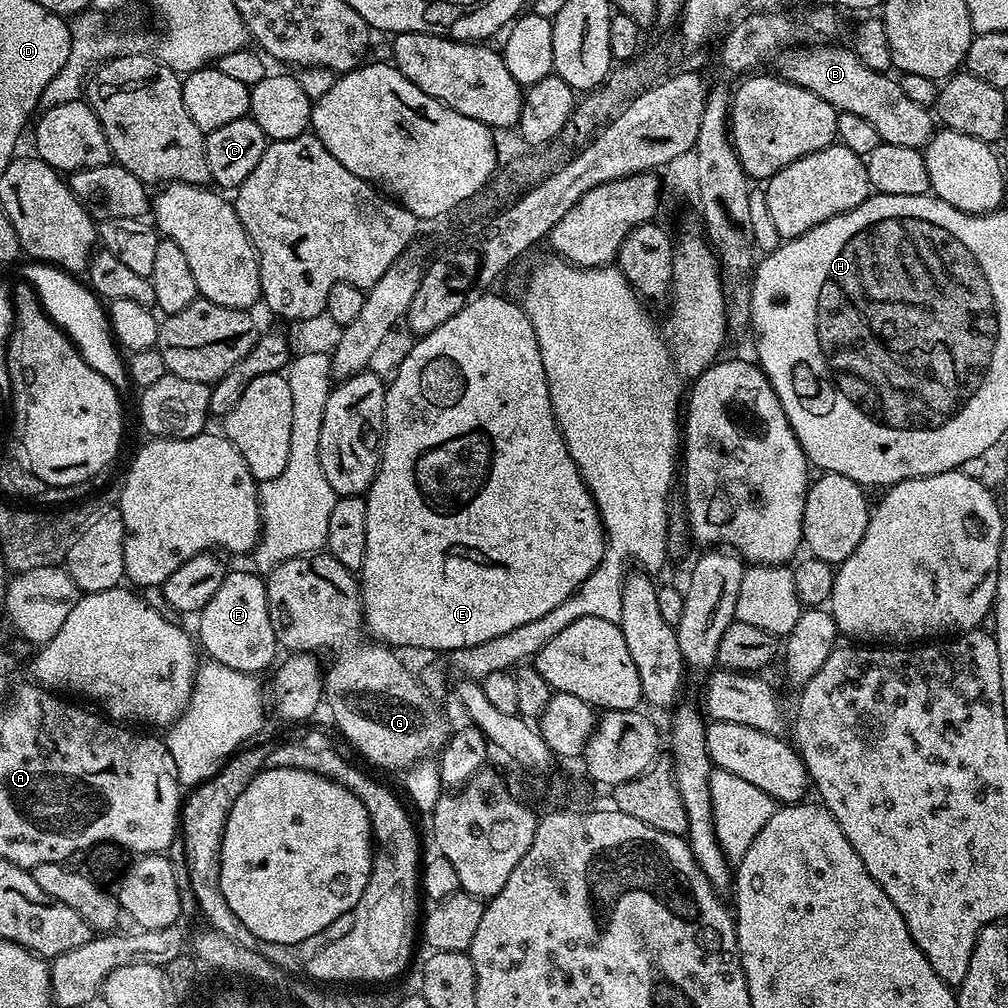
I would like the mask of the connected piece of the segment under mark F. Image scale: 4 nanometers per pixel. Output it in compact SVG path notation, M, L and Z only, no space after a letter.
M229 571L224 577L222 586L218 586L218 590L214 590L214 598L210 598L210 602L206 602L204 609L198 613L198 620L200 620L201 640L199 643L202 648L202 643L204 643L205 650L209 652L207 655L211 659L231 668L236 668L240 672L251 672L253 674L260 674L263 668L269 667L268 669L271 669L273 667L274 661L277 659L278 645L276 631L270 622L268 585L255 571Z

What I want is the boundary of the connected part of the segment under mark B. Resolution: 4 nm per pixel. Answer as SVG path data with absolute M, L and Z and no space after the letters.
M812 42L807 46L789 46L775 57L775 64L775 71L781 78L818 94L818 98L830 102L830 106L834 106L837 113L849 112L858 114L858 118L866 118L866 122L870 122L870 126L874 126L874 130L878 130L881 141L885 144L923 149L924 145L932 139L933 113L927 108L918 106L918 102L913 102L903 92L899 79L895 75L892 77L892 74L888 72L879 72L866 66L856 57L856 53L851 47L839 48L836 42Z

